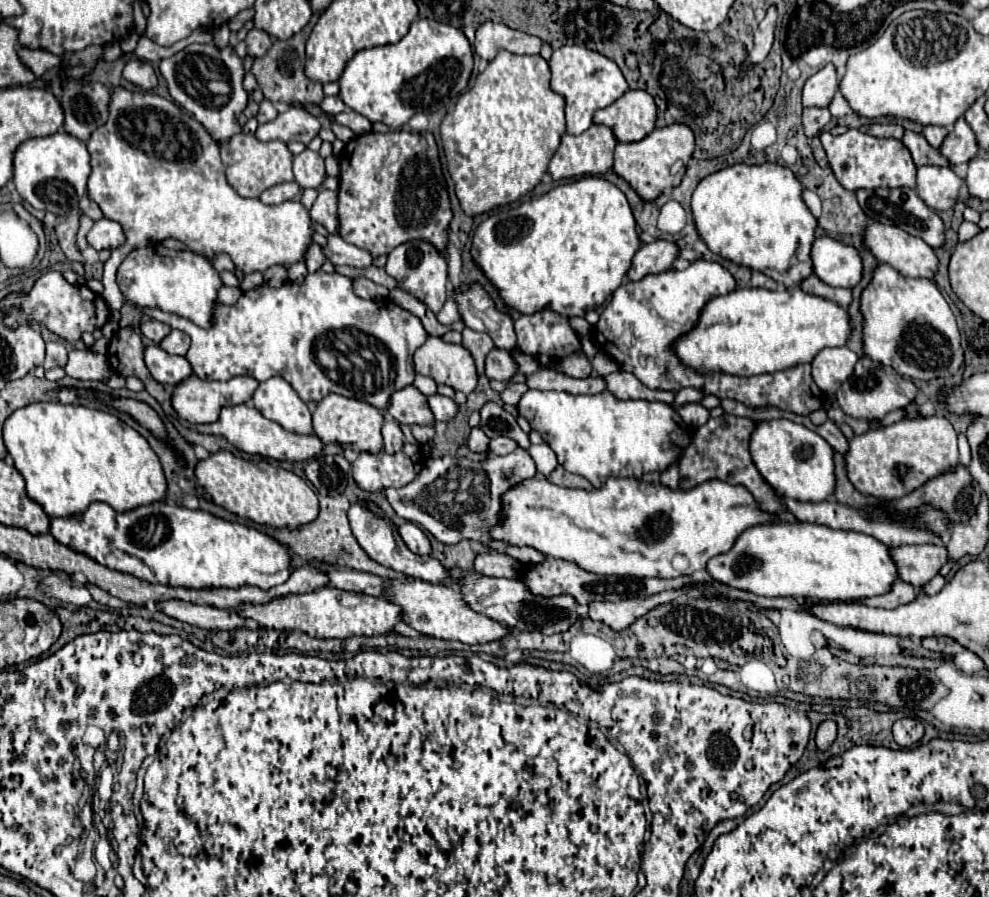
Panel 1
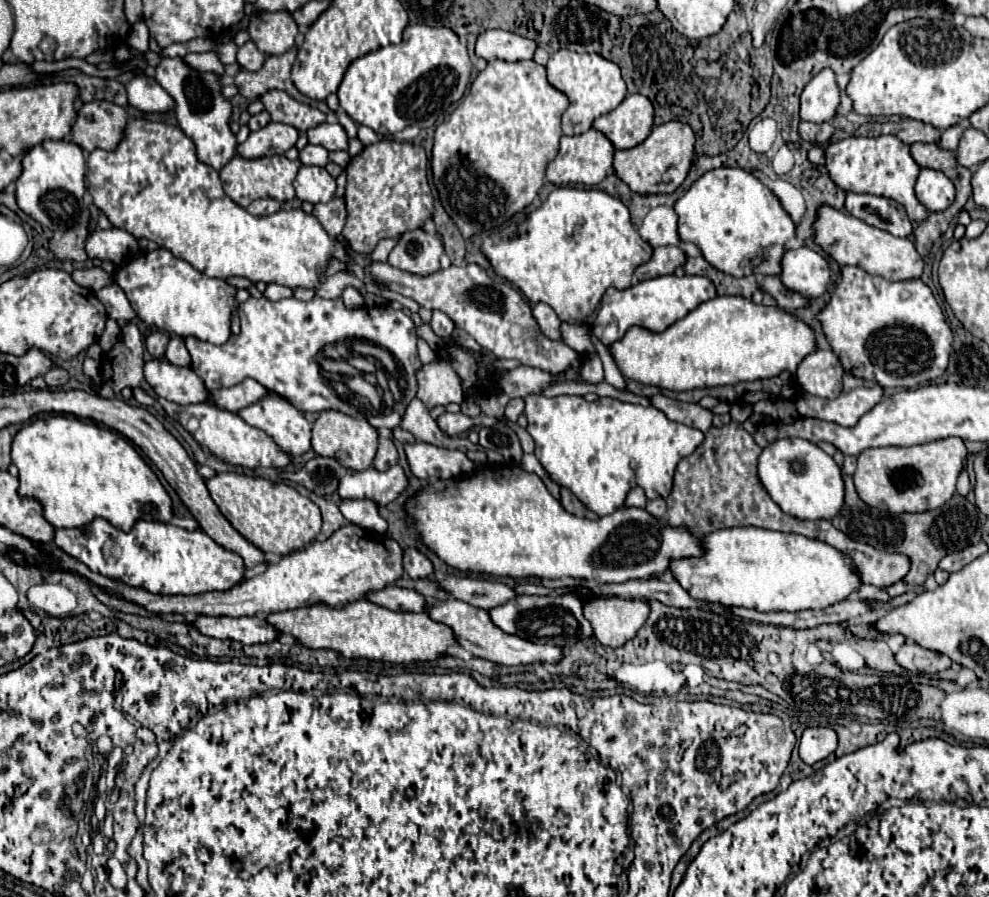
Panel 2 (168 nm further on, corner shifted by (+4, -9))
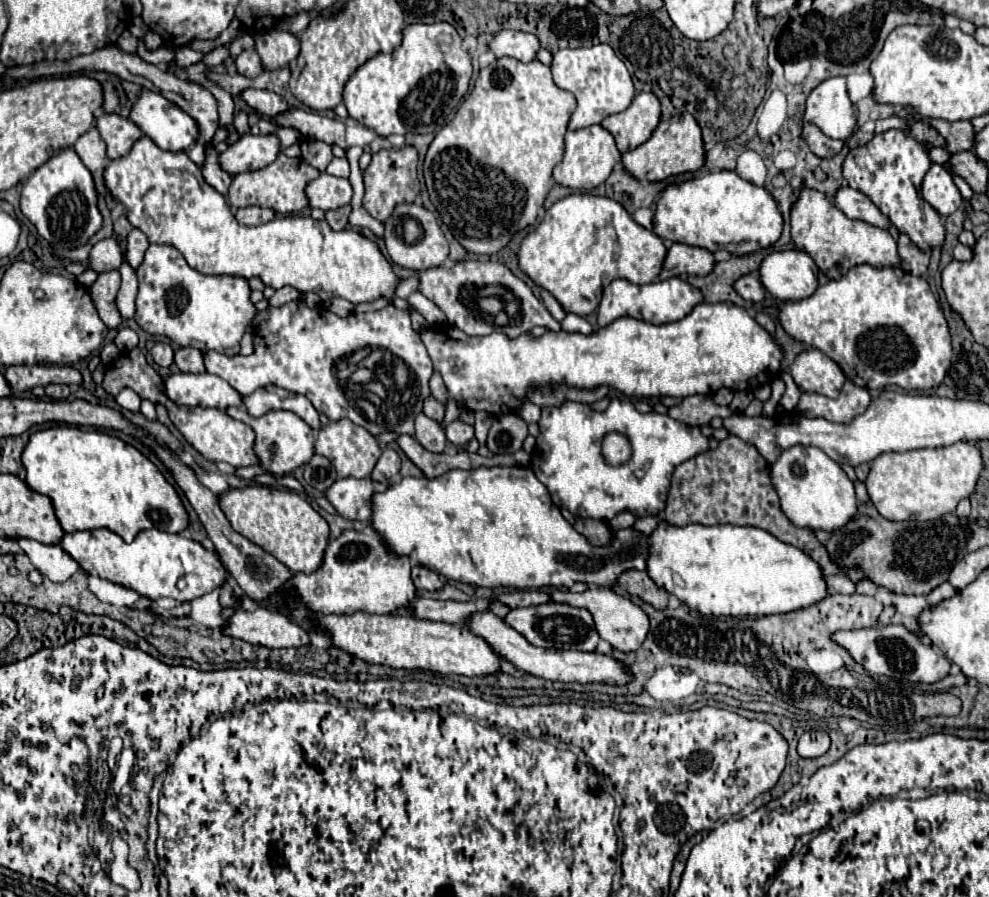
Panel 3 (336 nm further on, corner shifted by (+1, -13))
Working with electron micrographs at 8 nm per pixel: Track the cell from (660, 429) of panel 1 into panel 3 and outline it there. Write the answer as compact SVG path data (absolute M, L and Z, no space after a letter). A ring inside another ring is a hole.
M611 399L609 407L603 413L593 411L587 403L565 401L559 407L541 409L537 447L533 453L531 469L537 475L537 479L541 479L541 483L545 483L545 487L553 495L553 503L567 507L573 515L591 517L599 521L611 521L621 511L633 511L637 517L661 515L665 509L665 499L667 499L669 479L673 475L673 469L685 459L691 459L693 455L707 451L707 449L709 449L707 437L701 433L699 427L689 427L685 423L673 421L669 415L639 413L629 399ZM609 433L621 433L623 437L629 439L633 447L631 459L619 467L605 463L603 453L601 453L601 443L605 435ZM635 467L641 467L645 471L645 483L633 475Z

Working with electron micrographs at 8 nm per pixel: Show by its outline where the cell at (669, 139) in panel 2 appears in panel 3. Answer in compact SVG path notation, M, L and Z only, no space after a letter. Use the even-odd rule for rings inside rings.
M681 113L671 117L669 121L661 121L657 129L653 131L651 139L639 145L633 151L623 153L623 165L625 169L639 181L665 181L669 177L677 177L681 173L693 173L703 167L705 161L705 151L703 151L703 141L701 141L701 129L693 115Z

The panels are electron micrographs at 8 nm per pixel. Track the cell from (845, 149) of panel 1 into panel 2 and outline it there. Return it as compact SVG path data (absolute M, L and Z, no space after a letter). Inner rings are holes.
M880 135L872 139L848 137L844 141L830 143L826 149L826 167L832 181L844 191L894 199L906 209L908 219L916 223L922 223L928 217L928 209L918 201L914 193L914 183L918 179L920 167L910 155L910 145L902 143L896 135Z

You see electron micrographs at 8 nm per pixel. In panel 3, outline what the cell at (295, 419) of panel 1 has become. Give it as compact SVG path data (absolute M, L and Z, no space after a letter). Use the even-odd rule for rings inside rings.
M229 407L227 413L233 419L243 421L245 425L249 425L255 431L255 435L257 435L255 451L261 459L261 467L265 467L273 475L291 473L299 465L305 465L315 455L315 451L313 451L313 443L315 443L313 429L301 417L297 417L291 411L269 411L263 417L251 417L245 411L245 407Z

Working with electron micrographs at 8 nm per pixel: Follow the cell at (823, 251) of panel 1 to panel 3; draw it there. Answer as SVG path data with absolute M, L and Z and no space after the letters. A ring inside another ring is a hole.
M779 251L761 263L761 283L767 293L783 301L799 301L811 297L817 287L815 261L805 251Z

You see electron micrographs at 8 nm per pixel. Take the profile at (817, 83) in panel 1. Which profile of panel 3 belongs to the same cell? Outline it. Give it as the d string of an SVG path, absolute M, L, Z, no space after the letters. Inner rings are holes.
M829 77L807 97L805 121L815 123L833 139L847 139L855 129L853 103L847 95L845 77Z

